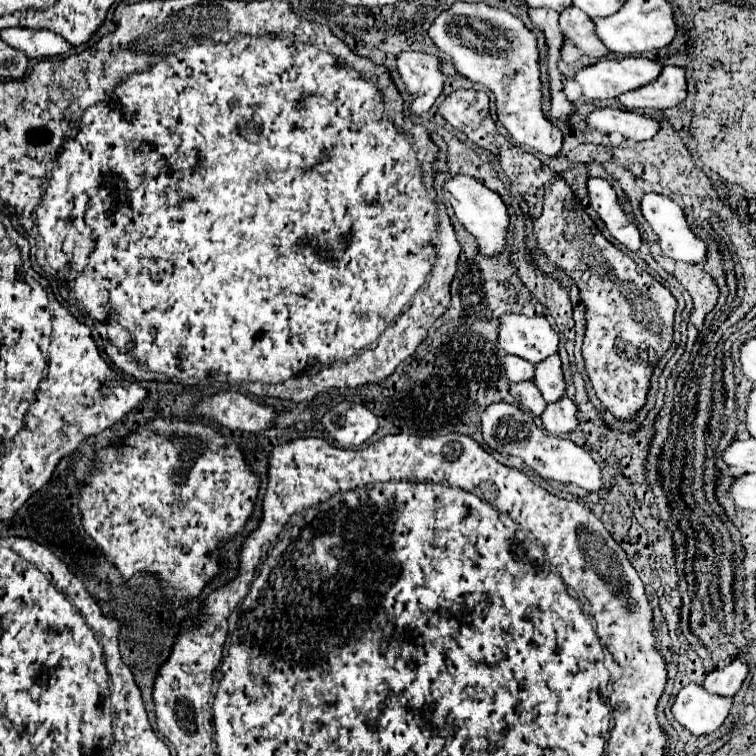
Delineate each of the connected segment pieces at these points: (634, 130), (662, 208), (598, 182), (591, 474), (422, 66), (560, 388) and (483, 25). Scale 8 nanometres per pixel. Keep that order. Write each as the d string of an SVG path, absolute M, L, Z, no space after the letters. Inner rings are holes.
M596 108L588 114L586 124L590 128L596 128L600 132L618 132L622 134L628 142L642 142L642 140L650 140L660 124L654 118L648 118L640 112L630 112L624 108Z
M648 192L640 200L640 210L652 230L658 234L662 252L666 256L702 268L706 244L692 234L678 204L674 204L668 196Z
M590 178L586 182L586 190L588 190L590 206L596 210L596 214L600 216L600 220L608 228L608 232L620 244L624 244L628 250L636 252L640 248L640 242L642 242L640 232L632 222L628 222L626 214L618 206L614 188L610 186L610 182L606 182L602 178Z
M496 402L490 404L482 412L482 436L490 450L502 456L520 456L532 470L536 470L542 478L552 478L558 482L572 482L584 490L600 488L600 466L592 460L592 456L566 438L556 438L538 428L532 418L514 404Z
M402 52L396 56L398 74L412 96L410 118L416 118L432 108L442 92L444 78L440 72L440 60L424 52Z
M556 354L544 358L542 364L538 364L534 368L532 382L540 388L546 402L558 400L558 396L564 394L564 378L562 378L562 368L560 368L560 358Z
M456 2L448 10L440 12L428 28L428 36L434 46L452 60L456 72L472 82L486 86L496 96L496 110L498 120L512 136L514 144L534 148L546 156L554 156L562 148L562 132L550 120L544 118L540 108L540 70L538 70L538 50L534 34L524 26L524 22L512 16L506 10L490 8L488 4L474 4L474 2Z

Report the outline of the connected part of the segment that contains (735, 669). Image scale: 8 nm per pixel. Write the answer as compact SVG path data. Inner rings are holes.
M734 658L728 666L720 670L712 670L704 680L704 690L716 696L734 696L748 674L748 666Z

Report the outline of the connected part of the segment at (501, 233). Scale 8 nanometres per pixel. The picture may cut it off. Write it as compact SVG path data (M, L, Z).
M454 174L442 184L442 196L448 200L454 208L456 218L464 224L468 232L472 232L480 244L480 250L490 256L490 254L500 254L504 250L506 242L506 228L508 228L508 212L506 204L502 202L500 194L490 190L486 184L480 180L466 176L466 174Z

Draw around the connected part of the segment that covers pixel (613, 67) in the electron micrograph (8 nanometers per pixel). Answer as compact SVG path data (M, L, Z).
M612 56L612 58L600 58L596 64L578 68L574 80L578 80L578 84L582 86L582 94L588 100L608 100L608 98L620 96L622 92L648 84L650 80L654 80L658 76L660 70L662 70L662 64L658 64L650 58L644 58L644 56L626 56L626 58Z

